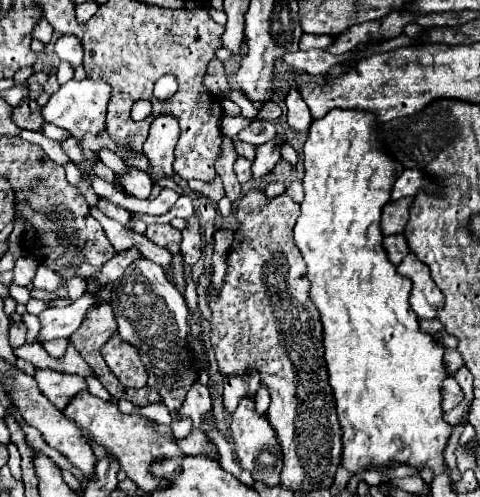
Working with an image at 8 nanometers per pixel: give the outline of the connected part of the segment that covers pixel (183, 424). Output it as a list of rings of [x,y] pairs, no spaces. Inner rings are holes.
[[[191,420],[173,421],[171,428],[174,437],[184,438],[192,431],[193,425]]]

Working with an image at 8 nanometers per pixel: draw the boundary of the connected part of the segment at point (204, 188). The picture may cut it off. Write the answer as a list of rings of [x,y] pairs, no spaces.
[[[219,176],[213,178],[213,180],[207,180],[207,182],[203,182],[203,180],[189,180],[187,186],[189,186],[189,190],[202,194],[215,203],[225,196],[224,189],[221,188],[221,178]]]

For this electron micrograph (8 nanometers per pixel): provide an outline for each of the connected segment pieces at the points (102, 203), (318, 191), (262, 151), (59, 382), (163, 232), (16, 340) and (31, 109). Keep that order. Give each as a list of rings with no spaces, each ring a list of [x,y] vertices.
[[[99,197],[97,207],[109,218],[118,221],[124,226],[128,224],[129,212],[113,203],[109,203],[106,198]]]
[[[331,110],[321,120],[313,120],[303,146],[305,200],[301,202],[293,238],[307,264],[307,278],[311,282],[309,300],[321,314],[329,386],[333,388],[343,432],[343,466],[353,476],[393,464],[411,466],[417,468],[417,472],[429,468],[433,478],[437,478],[439,474],[449,472],[445,448],[453,434],[453,426],[443,418],[445,412],[441,408],[441,388],[447,378],[443,364],[445,346],[419,328],[417,316],[409,304],[413,282],[397,274],[381,246],[381,208],[389,202],[389,184],[393,184],[393,176],[403,172],[403,168],[381,152],[381,144],[373,140],[373,124],[375,116],[363,110]]]
[[[277,138],[277,140],[271,140],[271,142],[265,142],[261,146],[257,146],[257,156],[251,164],[251,174],[253,178],[263,178],[265,174],[269,174],[273,170],[273,166],[279,162],[281,154],[279,154],[279,144],[283,140]]]
[[[35,370],[35,376],[37,380],[37,386],[41,390],[41,394],[53,402],[59,410],[65,408],[65,404],[81,390],[85,390],[85,382],[81,376],[75,376],[75,374],[61,374],[61,372],[55,372],[55,370]]]
[[[149,224],[145,236],[147,236],[151,242],[169,248],[169,224]]]
[[[23,322],[11,324],[9,328],[9,344],[11,348],[19,348],[25,344],[25,336],[27,336],[27,326]]]
[[[38,83],[29,84],[29,94],[17,106],[11,108],[11,120],[19,128],[25,128],[25,130],[41,130],[41,124],[43,124],[41,114],[39,114],[41,106],[35,100],[31,100],[31,92],[41,88],[42,86]]]

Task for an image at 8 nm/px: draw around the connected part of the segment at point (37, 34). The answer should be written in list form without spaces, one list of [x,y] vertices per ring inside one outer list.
[[[41,18],[35,26],[33,26],[33,38],[37,38],[37,40],[41,40],[41,42],[49,42],[51,40],[51,36],[53,36],[53,28],[51,28],[51,24],[45,20],[45,18]]]

